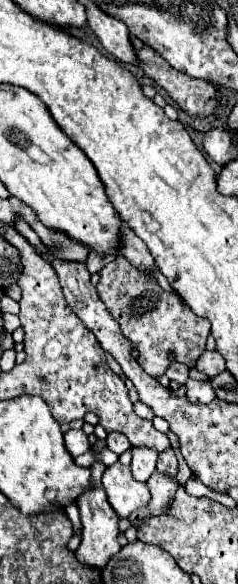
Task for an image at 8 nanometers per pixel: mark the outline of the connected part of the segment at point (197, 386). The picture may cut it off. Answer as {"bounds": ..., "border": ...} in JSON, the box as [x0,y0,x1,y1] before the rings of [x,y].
{"bounds":[186,379,216,403],"border":[[[188,379],[186,383],[186,397],[188,401],[192,403],[210,403],[212,399],[216,399],[216,393],[210,385],[210,381],[194,381],[194,379]]]}

